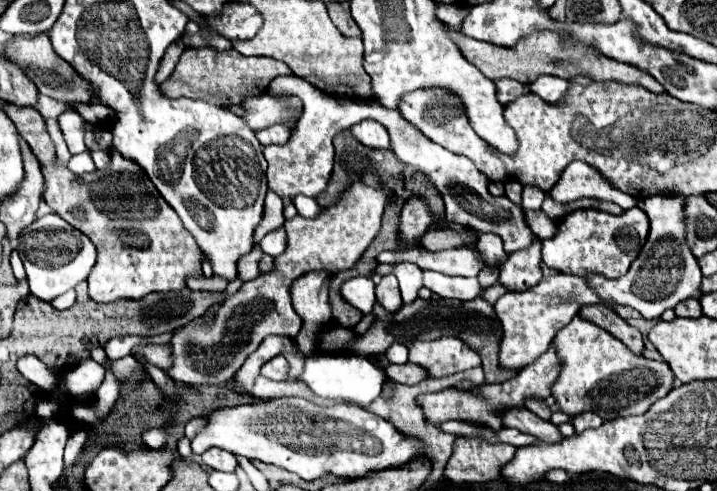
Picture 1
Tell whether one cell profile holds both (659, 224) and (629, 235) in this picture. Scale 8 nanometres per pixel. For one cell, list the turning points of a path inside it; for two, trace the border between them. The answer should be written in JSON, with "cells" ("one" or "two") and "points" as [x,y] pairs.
{"cells":"two","points":[[585,278],[590,273],[595,273],[615,279],[628,272],[634,259],[638,257],[642,247],[646,244],[650,232],[648,215],[638,206]]}

